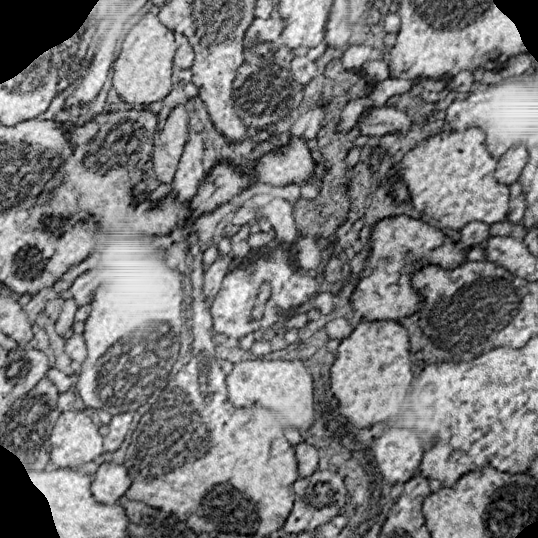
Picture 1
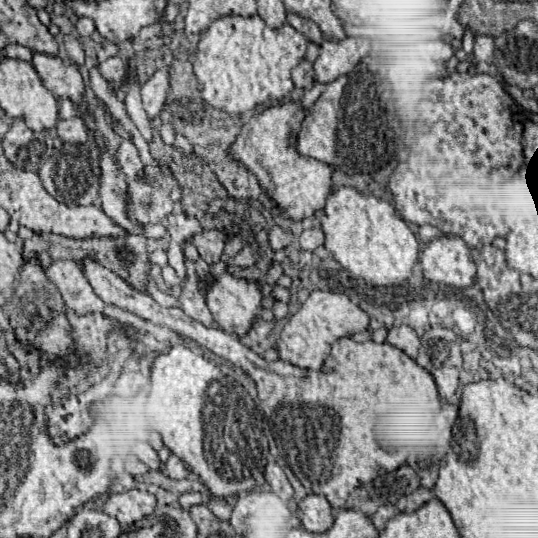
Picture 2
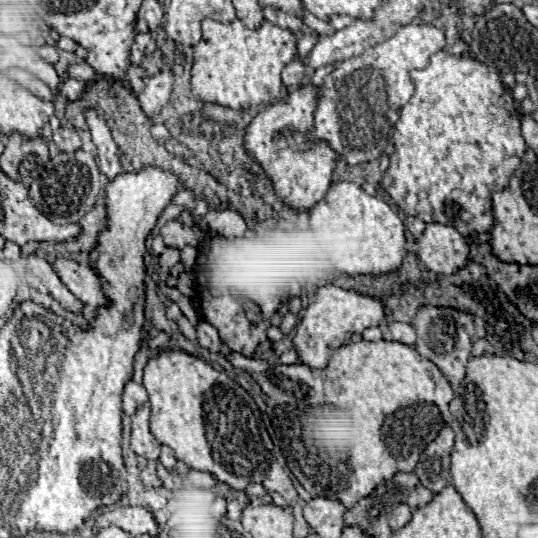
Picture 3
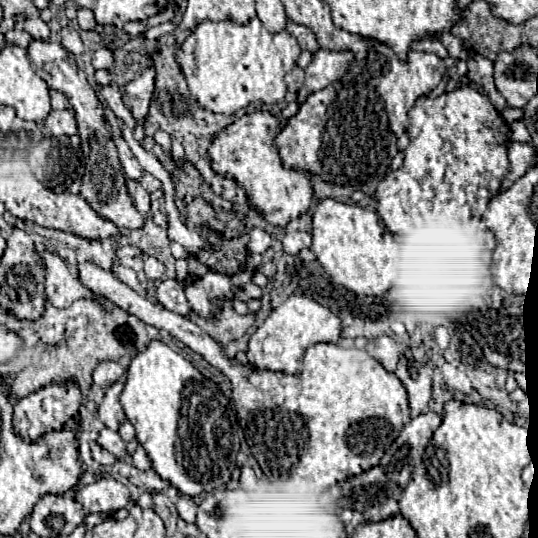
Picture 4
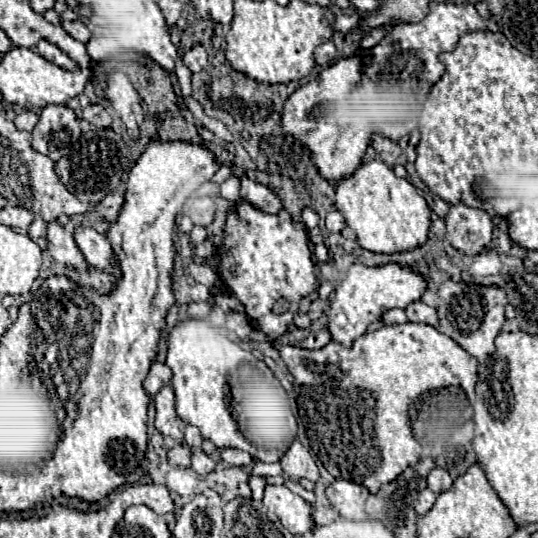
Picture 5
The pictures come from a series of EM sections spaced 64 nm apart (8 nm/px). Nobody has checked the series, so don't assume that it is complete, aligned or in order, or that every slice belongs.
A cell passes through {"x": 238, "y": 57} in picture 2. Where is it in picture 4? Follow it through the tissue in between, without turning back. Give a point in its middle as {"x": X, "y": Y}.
{"x": 227, "y": 65}

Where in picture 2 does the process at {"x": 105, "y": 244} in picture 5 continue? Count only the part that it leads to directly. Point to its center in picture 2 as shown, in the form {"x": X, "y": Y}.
{"x": 340, "y": 427}

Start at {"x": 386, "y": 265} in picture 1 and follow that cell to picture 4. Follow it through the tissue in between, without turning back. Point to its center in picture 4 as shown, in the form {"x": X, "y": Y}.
{"x": 246, "y": 150}

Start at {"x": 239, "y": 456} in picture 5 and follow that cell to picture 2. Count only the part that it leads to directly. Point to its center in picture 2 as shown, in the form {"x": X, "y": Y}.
{"x": 175, "y": 468}

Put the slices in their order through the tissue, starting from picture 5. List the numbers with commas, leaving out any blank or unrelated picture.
5, 3, 1, 2, 4

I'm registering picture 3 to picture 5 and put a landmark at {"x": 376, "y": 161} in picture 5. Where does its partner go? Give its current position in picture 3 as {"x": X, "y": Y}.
{"x": 347, "y": 179}

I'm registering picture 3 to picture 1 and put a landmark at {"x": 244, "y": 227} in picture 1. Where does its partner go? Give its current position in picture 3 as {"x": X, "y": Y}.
{"x": 170, "y": 274}

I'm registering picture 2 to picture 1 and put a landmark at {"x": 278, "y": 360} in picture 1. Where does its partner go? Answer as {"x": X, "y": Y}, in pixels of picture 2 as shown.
{"x": 304, "y": 306}

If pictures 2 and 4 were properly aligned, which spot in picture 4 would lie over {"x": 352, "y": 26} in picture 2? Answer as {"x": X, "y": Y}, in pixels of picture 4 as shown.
{"x": 350, "y": 32}

